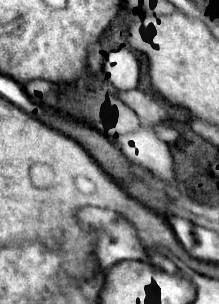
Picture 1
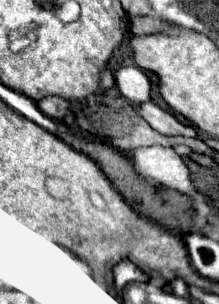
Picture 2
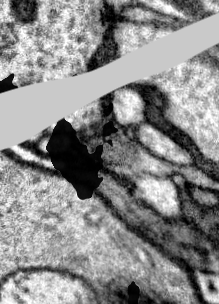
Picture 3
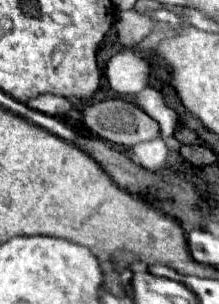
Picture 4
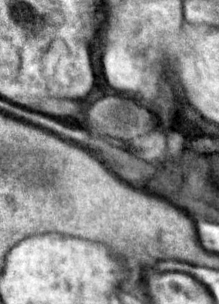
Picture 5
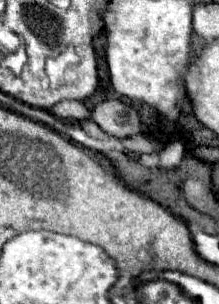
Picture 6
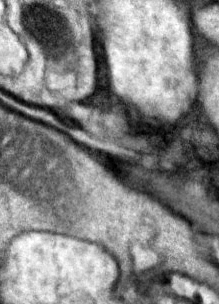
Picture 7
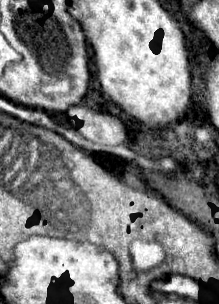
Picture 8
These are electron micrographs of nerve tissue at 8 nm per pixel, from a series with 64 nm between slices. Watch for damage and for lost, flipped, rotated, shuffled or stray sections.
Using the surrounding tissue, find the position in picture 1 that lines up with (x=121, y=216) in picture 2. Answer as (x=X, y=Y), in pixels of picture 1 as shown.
(x=111, y=197)

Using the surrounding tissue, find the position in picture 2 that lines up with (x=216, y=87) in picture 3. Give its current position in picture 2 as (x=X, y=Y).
(x=218, y=67)

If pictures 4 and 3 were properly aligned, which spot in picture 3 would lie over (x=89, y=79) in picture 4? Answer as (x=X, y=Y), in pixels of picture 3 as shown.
(x=96, y=113)

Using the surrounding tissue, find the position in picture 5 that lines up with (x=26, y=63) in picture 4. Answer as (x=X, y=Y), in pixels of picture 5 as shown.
(x=21, y=66)

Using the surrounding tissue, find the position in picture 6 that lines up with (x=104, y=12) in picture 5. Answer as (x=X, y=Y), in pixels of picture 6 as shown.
(x=113, y=15)

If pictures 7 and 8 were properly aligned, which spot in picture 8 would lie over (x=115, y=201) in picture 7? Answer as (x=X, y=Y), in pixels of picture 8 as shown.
(x=113, y=201)

